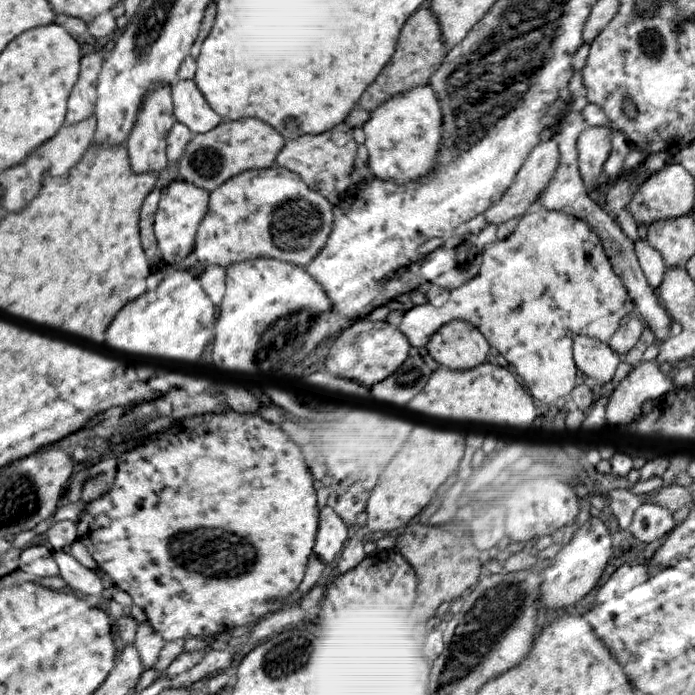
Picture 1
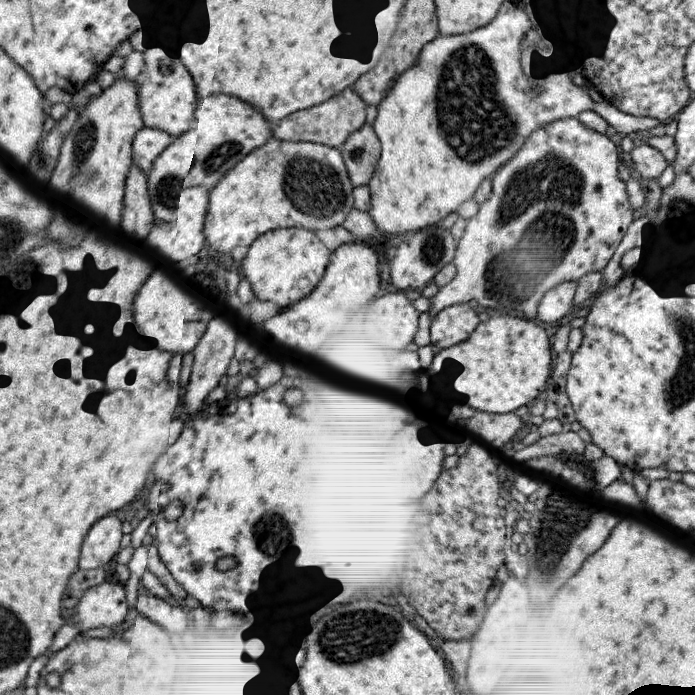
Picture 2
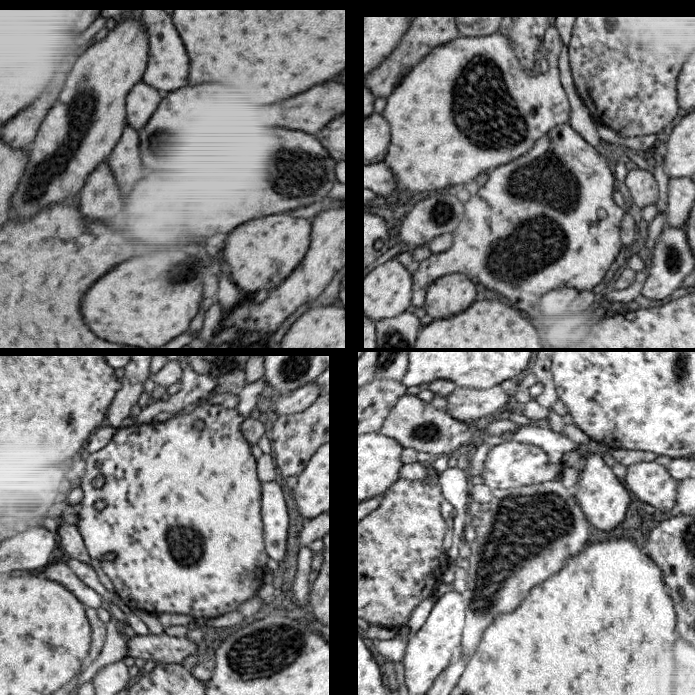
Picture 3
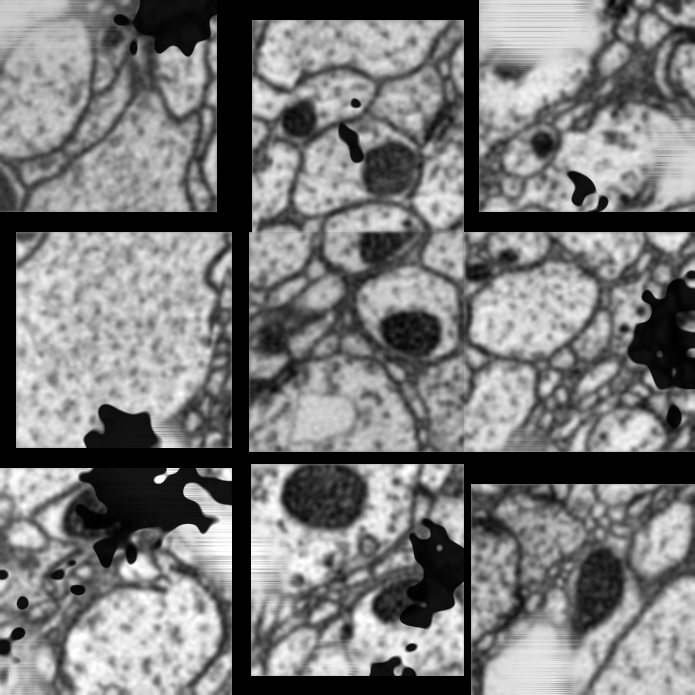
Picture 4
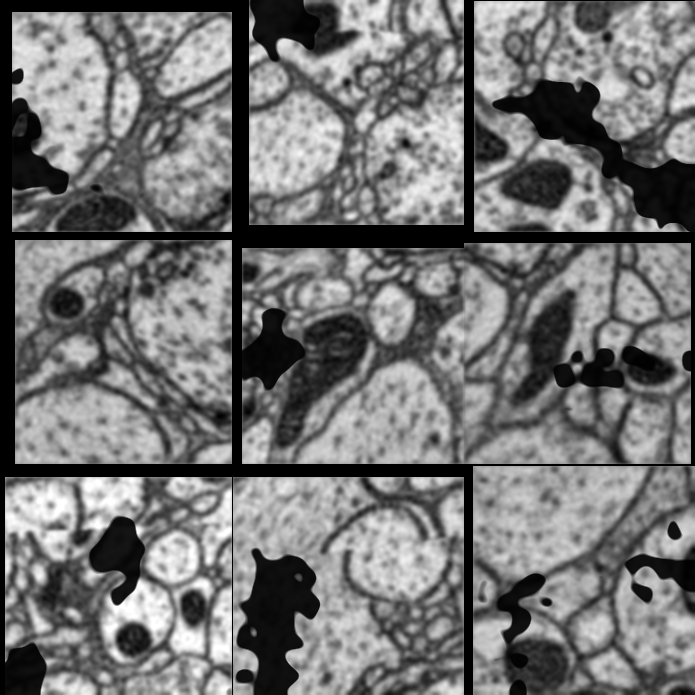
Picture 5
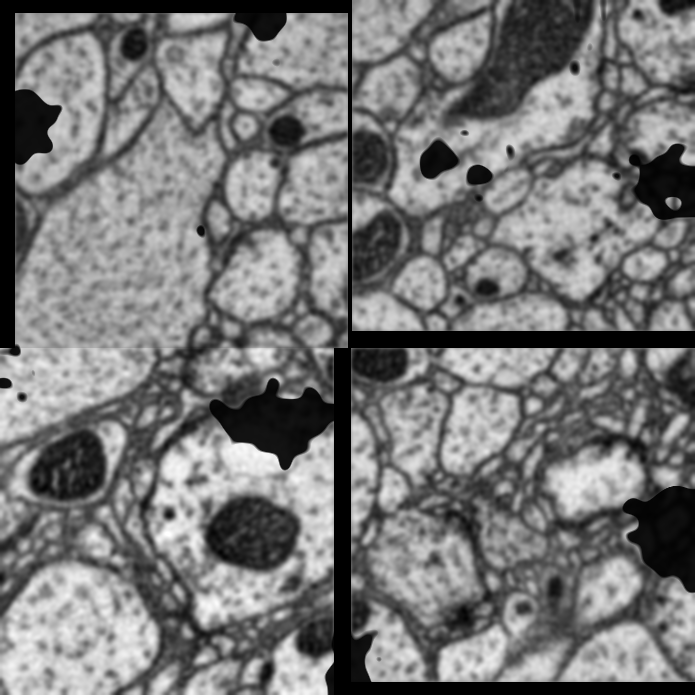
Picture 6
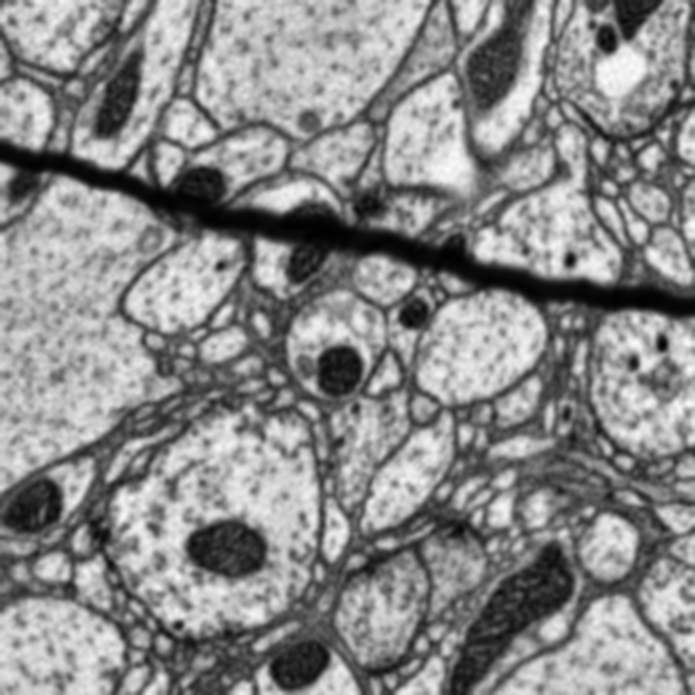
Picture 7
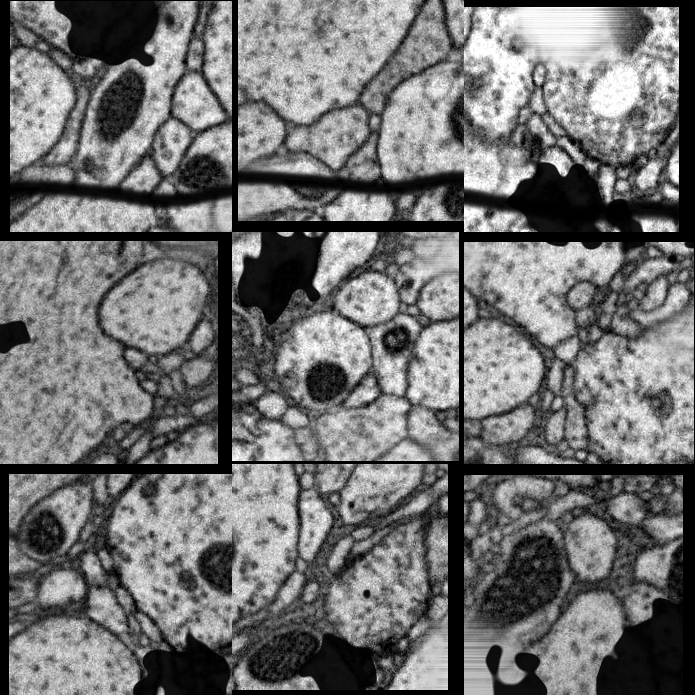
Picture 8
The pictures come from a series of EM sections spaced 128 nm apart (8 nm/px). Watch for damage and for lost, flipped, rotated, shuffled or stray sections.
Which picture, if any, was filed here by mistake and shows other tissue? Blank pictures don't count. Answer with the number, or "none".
none

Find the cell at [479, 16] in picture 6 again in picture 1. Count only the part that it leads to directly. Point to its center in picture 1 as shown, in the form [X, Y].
[401, 136]

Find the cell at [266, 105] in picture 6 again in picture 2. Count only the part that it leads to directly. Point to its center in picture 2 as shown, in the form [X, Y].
[168, 98]

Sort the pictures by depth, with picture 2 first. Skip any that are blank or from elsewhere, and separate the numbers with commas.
2, 3, 5, 8, 7, 1, 4, 6

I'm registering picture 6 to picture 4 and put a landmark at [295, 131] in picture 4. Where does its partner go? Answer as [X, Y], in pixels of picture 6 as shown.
[278, 146]

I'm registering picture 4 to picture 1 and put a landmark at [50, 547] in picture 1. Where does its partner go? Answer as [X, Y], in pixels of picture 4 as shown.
[149, 554]

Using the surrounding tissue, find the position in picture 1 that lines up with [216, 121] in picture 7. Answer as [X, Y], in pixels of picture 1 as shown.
[214, 108]

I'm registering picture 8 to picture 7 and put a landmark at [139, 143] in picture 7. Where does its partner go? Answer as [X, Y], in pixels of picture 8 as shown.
[152, 124]

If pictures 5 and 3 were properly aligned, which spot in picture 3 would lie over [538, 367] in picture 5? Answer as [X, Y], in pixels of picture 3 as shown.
[74, 132]

